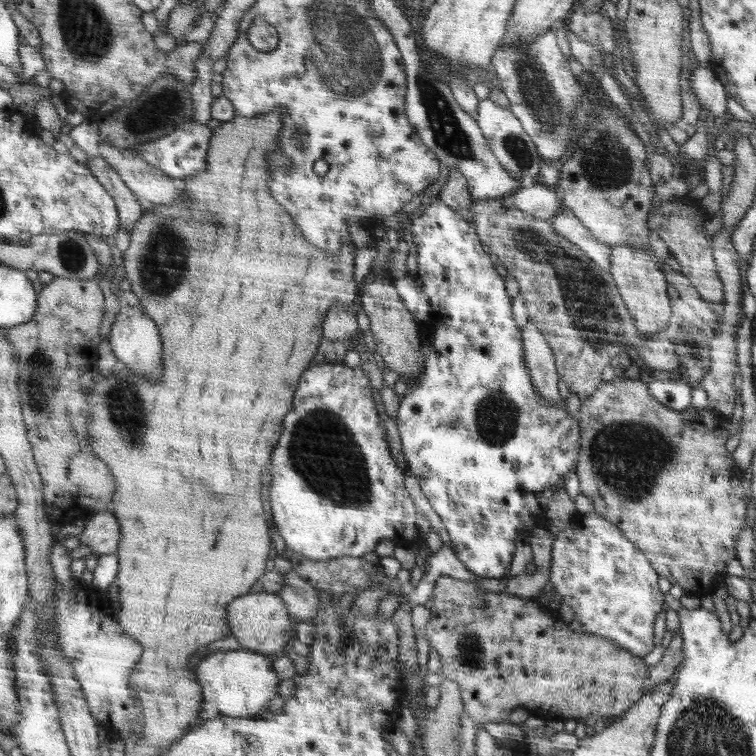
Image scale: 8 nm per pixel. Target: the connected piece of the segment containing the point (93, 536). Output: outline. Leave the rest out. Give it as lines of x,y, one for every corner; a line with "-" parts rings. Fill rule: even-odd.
113,507
97,513
87,524
81,534
84,546
93,548
97,554
114,554
119,552
123,537
123,526

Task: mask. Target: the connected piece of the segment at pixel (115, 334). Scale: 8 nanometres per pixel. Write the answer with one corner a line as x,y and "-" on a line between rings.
122,305
122,310
115,318
111,330
111,343
114,352
121,361
124,361
133,371
138,371
145,379
156,381
165,378
165,346
162,342
162,332
157,321
138,306

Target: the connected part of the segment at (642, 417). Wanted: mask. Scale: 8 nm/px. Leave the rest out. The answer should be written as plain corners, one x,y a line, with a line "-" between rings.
615,378
602,383
594,394
581,401
578,421
579,424
582,424
582,460
577,460
575,472
579,478
581,494
592,500
596,513
600,513
606,517
606,520
610,520
618,528
622,528
622,532
626,532
626,536
630,536
630,540
634,540
634,544
638,544
638,548
642,548
642,552
646,552
646,557
654,560
653,567
657,569
660,576
664,576
664,579
669,580
672,585
678,583
688,595
695,597
711,595
722,578
728,576
726,562
736,558
736,540
746,524
746,502
744,502
744,490
740,486
743,478
742,468
736,468
737,461
728,452
718,450
718,444
724,444
728,440
728,431
724,428
728,418
717,416
717,413
710,412
708,408
693,407
692,403
684,410
672,410
660,404
650,394
648,384
640,379

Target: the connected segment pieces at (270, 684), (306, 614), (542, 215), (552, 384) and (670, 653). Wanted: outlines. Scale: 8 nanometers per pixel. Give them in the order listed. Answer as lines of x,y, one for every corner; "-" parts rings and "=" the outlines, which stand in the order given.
246,649
228,650
208,656
198,666
202,676
202,688
206,688
206,700
216,704
221,716
252,718
252,714
266,715
266,706
278,694
278,676
272,670
272,662
264,653
=
294,570
283,576
283,585
276,593
284,599
290,616
294,616
296,621
311,622
320,611
317,589
=
541,181
529,183
521,191
514,192
512,196
498,199
508,208
526,212
534,218
549,220
562,210
560,193
555,187
546,186
=
528,322
522,327
522,336
524,337
525,361
534,388
550,406
557,407
562,399
558,392
559,374
554,353
535,323
=
679,628
672,637
670,646
666,648
661,662
656,664
650,670
650,677
646,684
646,692
652,692
654,688
662,686
664,682
668,682
668,678
674,675
676,667
682,661
682,642
683,634

